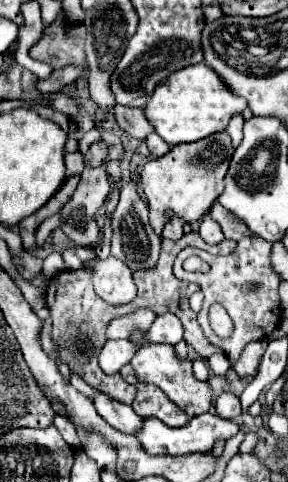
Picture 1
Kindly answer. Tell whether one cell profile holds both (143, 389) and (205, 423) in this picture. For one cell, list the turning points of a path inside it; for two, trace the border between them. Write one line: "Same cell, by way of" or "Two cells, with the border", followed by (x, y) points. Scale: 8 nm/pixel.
Two cells, with the border (143, 419), (154, 417), (164, 422), (166, 426), (171, 426), (172, 428), (181, 428), (182, 426), (185, 426), (191, 419)

